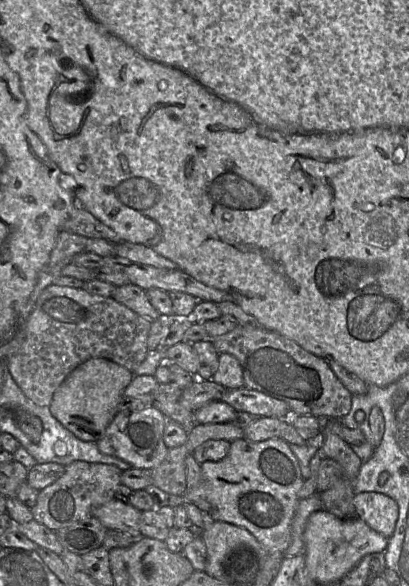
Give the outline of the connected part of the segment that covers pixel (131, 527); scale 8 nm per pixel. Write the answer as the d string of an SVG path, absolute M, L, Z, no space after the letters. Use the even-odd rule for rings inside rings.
M112 499L93 511L95 516L107 529L115 529L123 531L134 538L143 537L140 534L140 517L141 511L133 507L129 502L123 502L117 499Z

